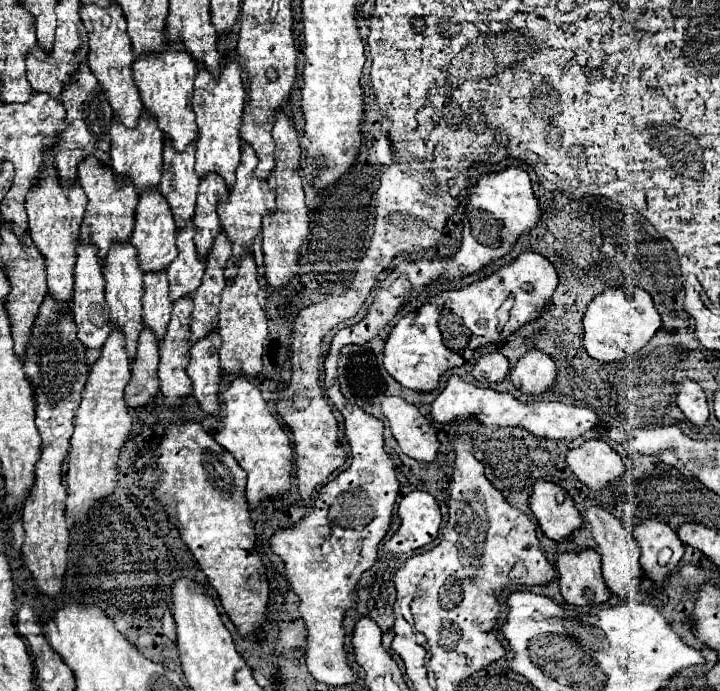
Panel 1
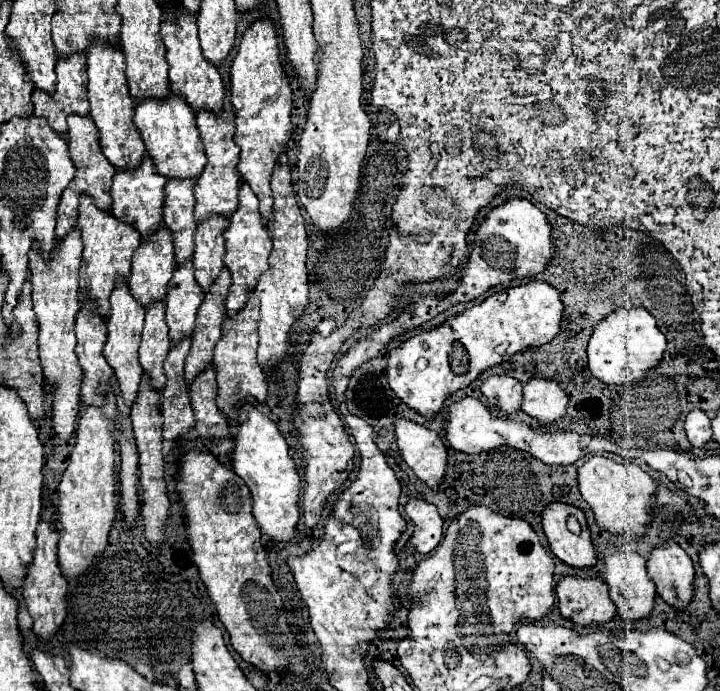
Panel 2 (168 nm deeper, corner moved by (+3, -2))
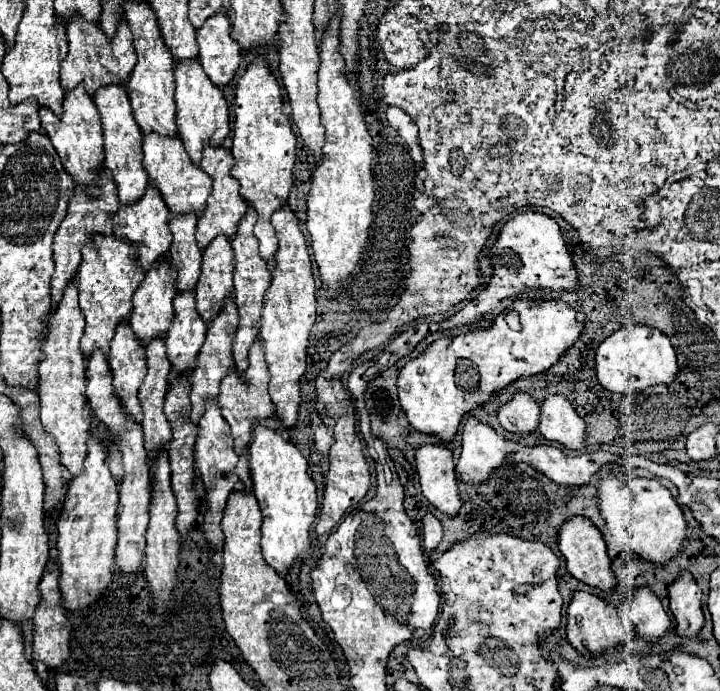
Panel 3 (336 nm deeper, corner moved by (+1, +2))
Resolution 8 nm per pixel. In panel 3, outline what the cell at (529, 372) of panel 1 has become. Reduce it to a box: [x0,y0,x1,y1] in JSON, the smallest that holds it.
[538,394,586,450]

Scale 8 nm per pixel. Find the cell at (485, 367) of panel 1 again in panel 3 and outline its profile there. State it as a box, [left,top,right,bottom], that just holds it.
[498,392,540,434]

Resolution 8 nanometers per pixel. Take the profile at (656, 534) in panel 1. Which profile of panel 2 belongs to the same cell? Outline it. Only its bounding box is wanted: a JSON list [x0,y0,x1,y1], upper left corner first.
[648,540,694,612]

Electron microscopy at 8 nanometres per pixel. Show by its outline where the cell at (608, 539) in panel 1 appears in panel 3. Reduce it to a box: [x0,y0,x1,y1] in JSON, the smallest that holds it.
[626,586,670,638]

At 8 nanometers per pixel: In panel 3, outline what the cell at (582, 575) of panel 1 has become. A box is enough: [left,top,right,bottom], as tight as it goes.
[566,592,632,656]

